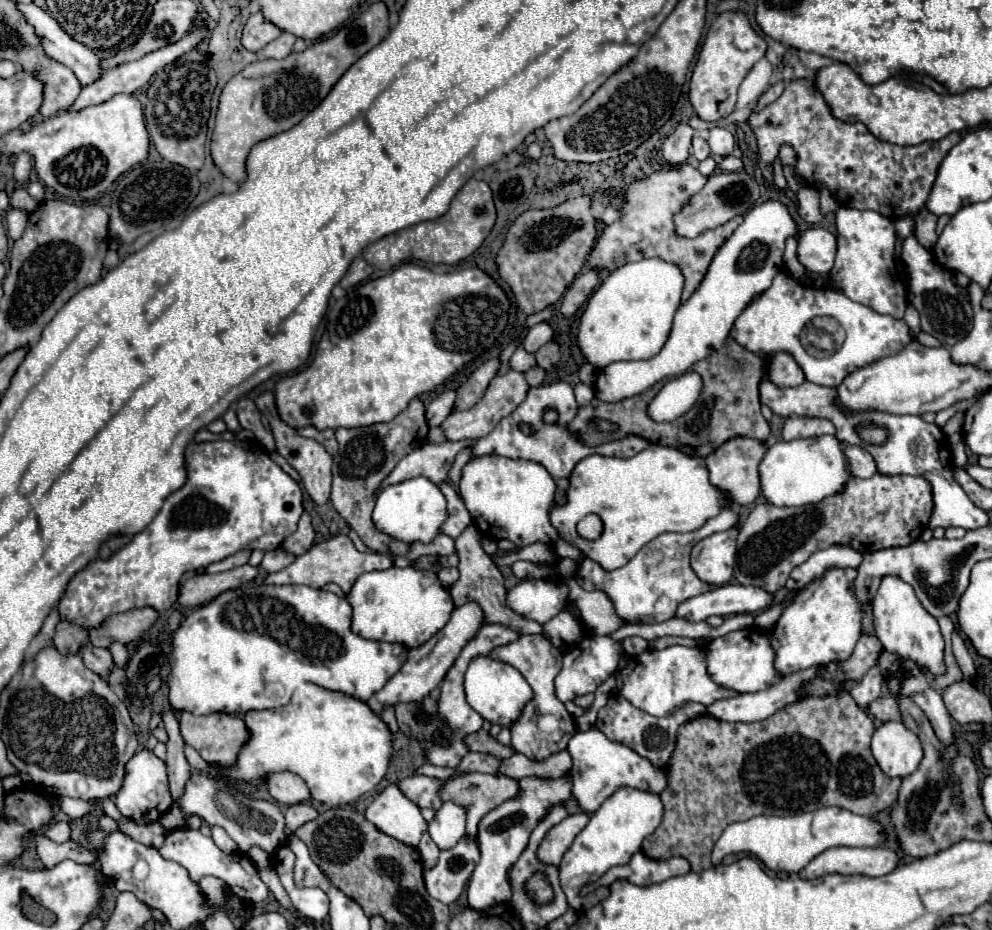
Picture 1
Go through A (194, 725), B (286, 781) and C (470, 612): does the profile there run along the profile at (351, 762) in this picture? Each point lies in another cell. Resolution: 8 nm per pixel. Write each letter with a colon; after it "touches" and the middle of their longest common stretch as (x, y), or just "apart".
A: touches (241, 747)
B: touches (296, 775)
C: touches (372, 709)

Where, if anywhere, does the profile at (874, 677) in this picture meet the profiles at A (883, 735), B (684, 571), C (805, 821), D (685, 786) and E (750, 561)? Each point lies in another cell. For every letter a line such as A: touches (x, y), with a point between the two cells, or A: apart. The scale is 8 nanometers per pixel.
A: apart
B: apart
C: apart
D: touches (854, 700)
E: apart

